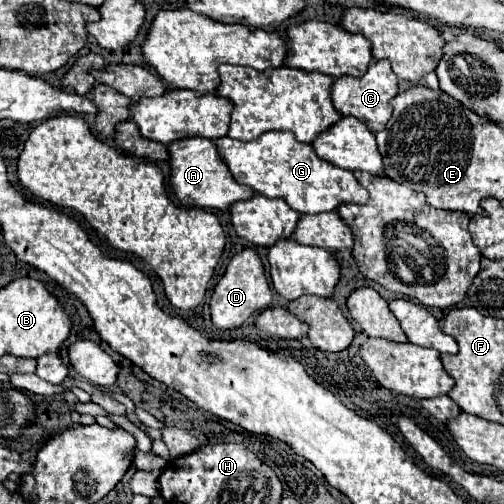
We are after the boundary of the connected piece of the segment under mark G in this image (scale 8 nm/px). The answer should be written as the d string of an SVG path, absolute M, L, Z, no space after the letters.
M266 132L252 142L238 142L224 136L216 140L216 146L238 184L246 184L268 198L282 198L300 214L334 212L342 204L368 202L366 188L362 188L352 172L318 158L312 144L298 142L290 132Z

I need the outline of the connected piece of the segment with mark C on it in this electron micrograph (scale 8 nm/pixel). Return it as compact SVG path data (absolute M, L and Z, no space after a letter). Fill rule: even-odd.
M374 60L368 68L368 72L362 78L352 78L352 76L342 76L336 78L332 84L332 102L334 106L346 114L354 116L358 120L364 120L372 132L380 132L386 122L392 116L392 98L398 94L398 78L390 68L388 60Z

